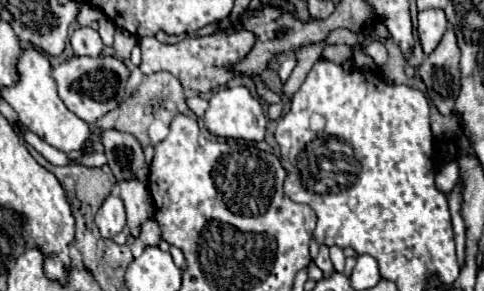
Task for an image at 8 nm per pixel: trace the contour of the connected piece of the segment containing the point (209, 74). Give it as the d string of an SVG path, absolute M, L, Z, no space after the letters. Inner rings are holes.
M221 32L221 34L213 34L207 38L185 38L177 44L161 44L157 38L145 36L139 42L141 48L141 72L143 74L153 74L159 70L171 72L175 78L181 80L183 88L191 88L197 92L211 92L219 86L223 86L225 82L229 82L233 78L233 72L229 72L227 68L237 62L239 58L243 58L251 46L253 46L255 36L251 32Z

